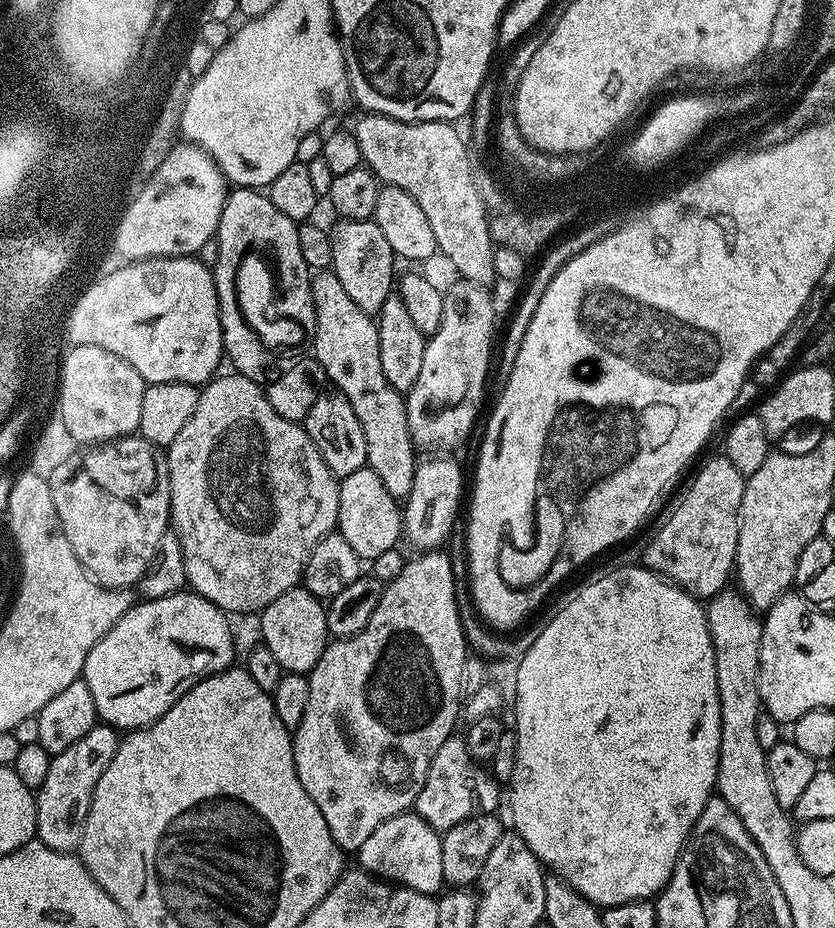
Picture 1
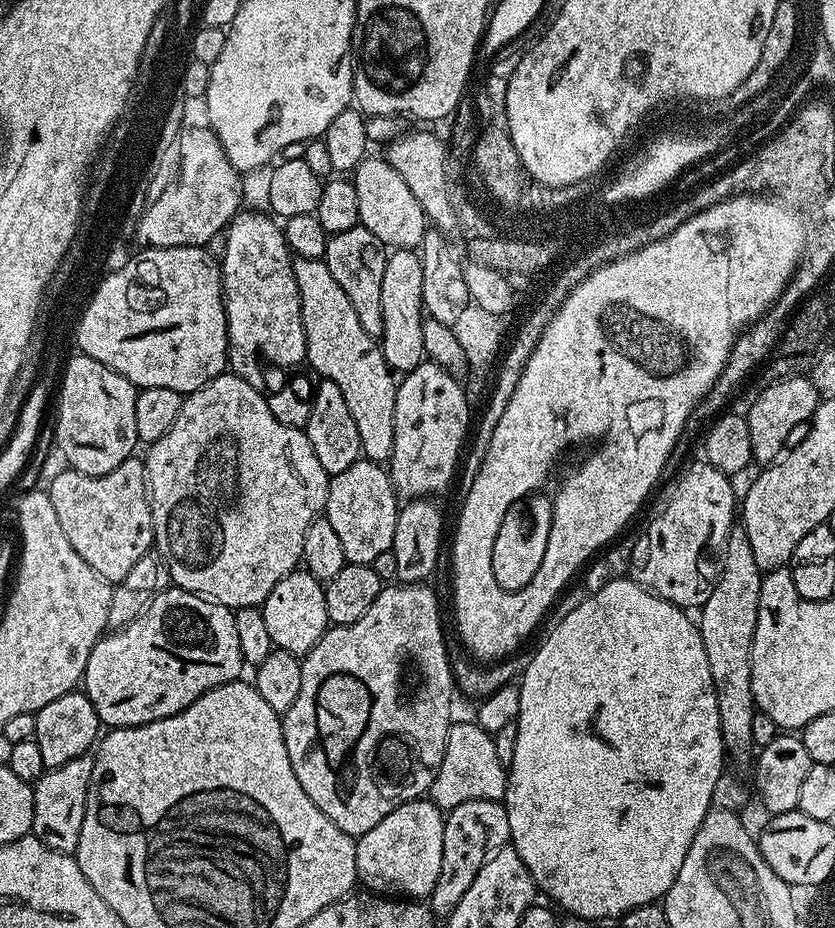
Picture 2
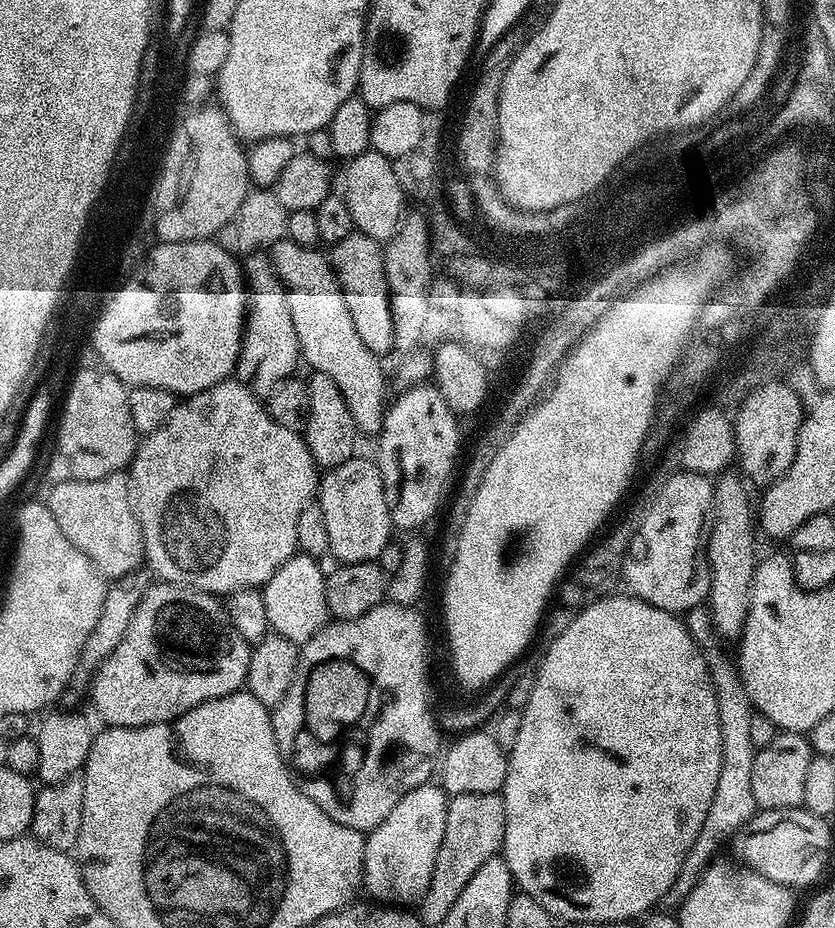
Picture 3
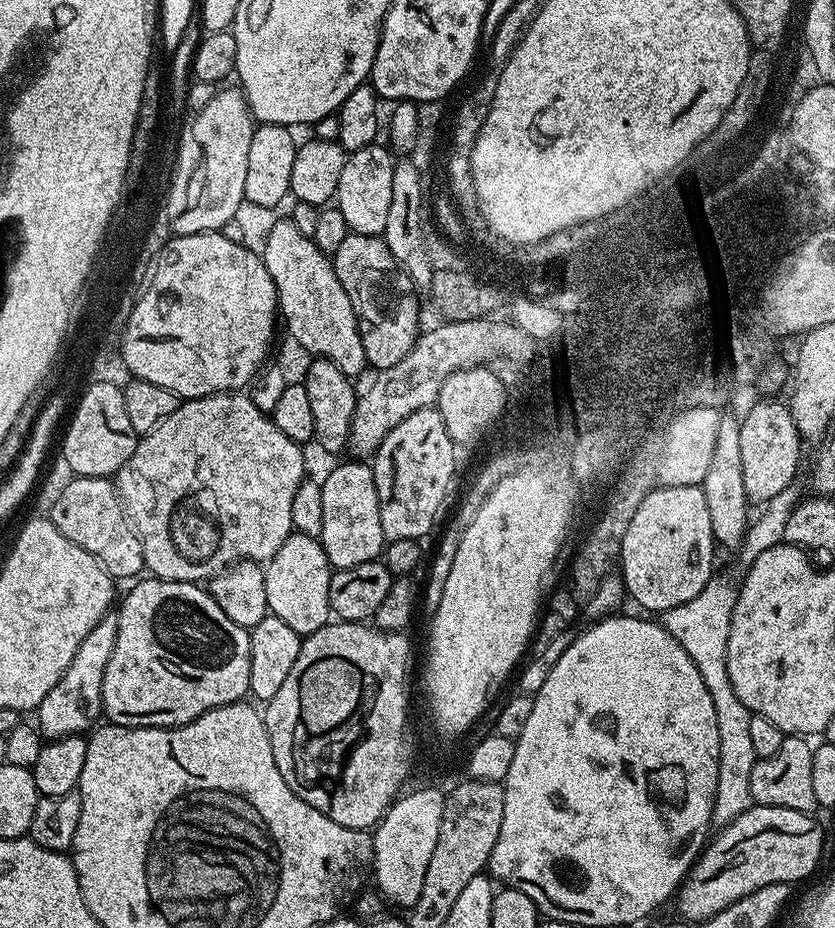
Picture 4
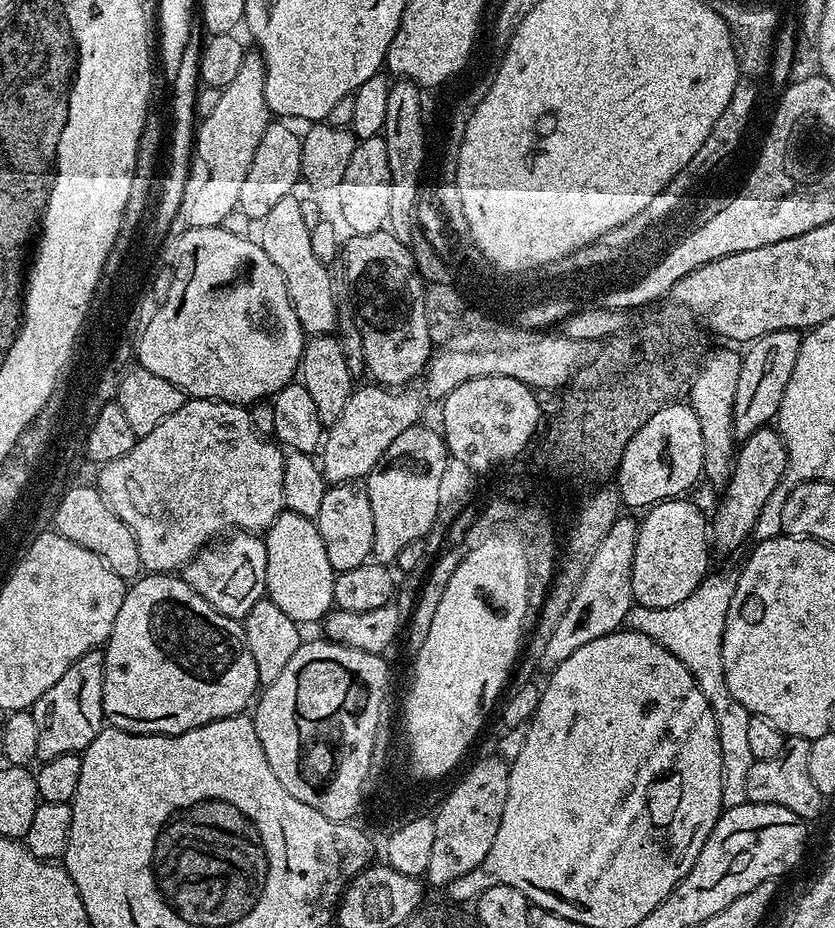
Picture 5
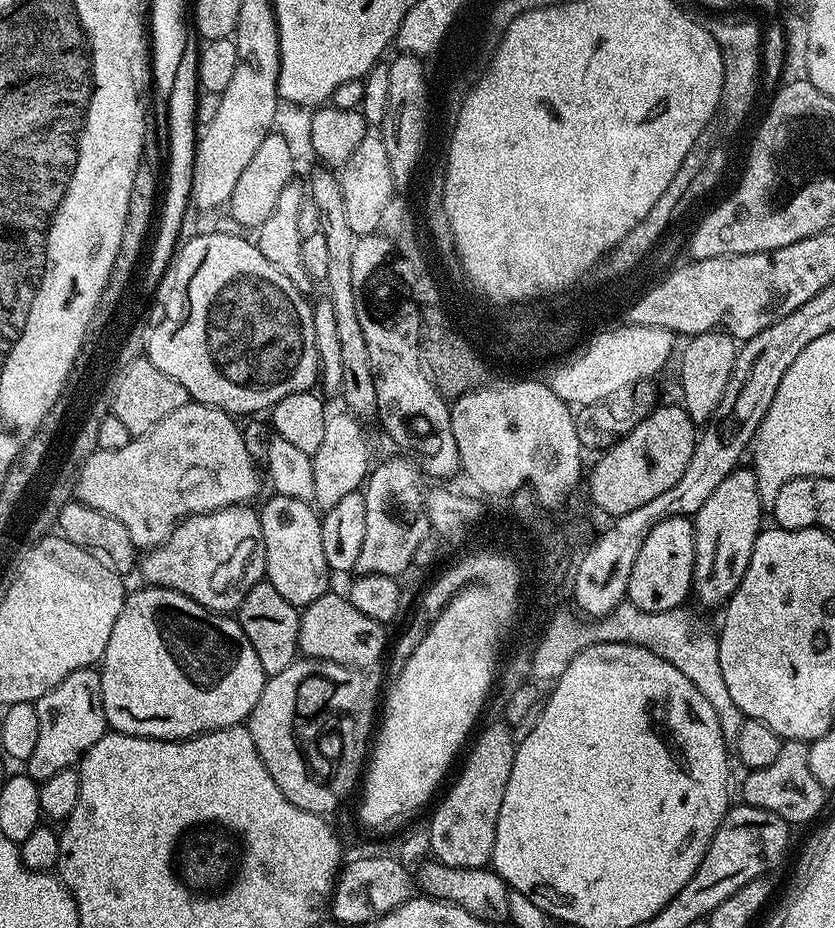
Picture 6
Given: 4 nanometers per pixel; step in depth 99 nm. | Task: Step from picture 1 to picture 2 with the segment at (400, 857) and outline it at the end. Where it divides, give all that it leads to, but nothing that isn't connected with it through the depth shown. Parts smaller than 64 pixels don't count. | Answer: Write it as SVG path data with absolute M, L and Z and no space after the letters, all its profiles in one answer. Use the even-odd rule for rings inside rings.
M428 798L407 800L399 803L372 830L357 839L355 866L357 879L366 884L371 893L389 898L422 900L429 897L442 868L442 834L444 833L443 811Z

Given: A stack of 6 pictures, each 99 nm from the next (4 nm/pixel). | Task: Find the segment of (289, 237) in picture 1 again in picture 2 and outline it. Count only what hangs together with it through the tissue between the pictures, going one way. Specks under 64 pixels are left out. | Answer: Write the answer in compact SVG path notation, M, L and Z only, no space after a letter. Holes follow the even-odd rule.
M264 210L237 212L236 217L228 223L226 252L220 260L220 281L232 282L232 290L224 290L230 294L224 296L246 298L246 284L242 284L244 288L234 288L234 282L256 282L254 288L248 288L248 294L254 294L256 298L256 320L252 320L250 310L238 310L238 306L224 306L224 309L228 323L228 368L258 389L265 387L264 372L260 369L263 360L280 368L303 365L306 360L306 330L302 326L298 282L294 282L294 257L288 249L283 227L275 222Z

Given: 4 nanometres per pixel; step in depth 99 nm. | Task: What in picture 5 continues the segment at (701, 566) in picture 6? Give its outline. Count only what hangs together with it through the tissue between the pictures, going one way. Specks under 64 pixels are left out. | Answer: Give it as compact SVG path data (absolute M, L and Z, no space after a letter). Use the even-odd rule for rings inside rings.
M775 427L759 428L742 441L734 456L732 476L722 489L724 497L716 508L716 517L710 520L710 536L715 547L717 544L732 552L743 546L744 539L747 541L752 535L758 514L766 506L766 498L774 494L774 486L778 486L787 468L788 451Z

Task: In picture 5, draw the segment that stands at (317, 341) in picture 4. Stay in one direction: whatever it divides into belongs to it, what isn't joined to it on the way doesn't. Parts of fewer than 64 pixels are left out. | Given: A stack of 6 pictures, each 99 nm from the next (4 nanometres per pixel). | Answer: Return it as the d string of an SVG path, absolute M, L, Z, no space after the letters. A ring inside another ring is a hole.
M291 194L275 203L264 220L259 221L260 236L258 243L266 250L266 258L278 266L290 294L290 302L298 314L298 322L309 337L327 336L338 328L338 299L336 288L332 285L329 265L318 262L314 249L310 247L310 228L302 219L301 197Z

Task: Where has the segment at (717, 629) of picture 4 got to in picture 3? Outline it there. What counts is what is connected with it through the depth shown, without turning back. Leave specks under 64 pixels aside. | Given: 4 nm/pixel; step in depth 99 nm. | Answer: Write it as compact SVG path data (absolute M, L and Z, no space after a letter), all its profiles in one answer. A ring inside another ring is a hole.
M703 607L694 608L687 613L686 623L688 633L696 639L701 649L707 650L706 659L708 669L712 675L712 684L716 688L718 702L718 718L720 719L720 733L722 734L722 770L718 774L718 787L714 789L714 799L710 802L710 810L706 814L706 822L686 858L682 862L682 870L678 878L670 886L664 896L663 907L668 910L679 909L680 904L690 894L698 882L704 869L712 863L717 855L720 843L736 835L742 826L746 826L756 815L758 809L754 802L754 789L750 787L750 774L754 771L754 758L757 748L750 742L750 718L753 714L752 702L749 700L744 684L740 680L737 667L727 660L718 649L712 648L718 644L716 629L712 627L711 611ZM712 648L712 649L708 649ZM716 852L716 853L715 853Z

